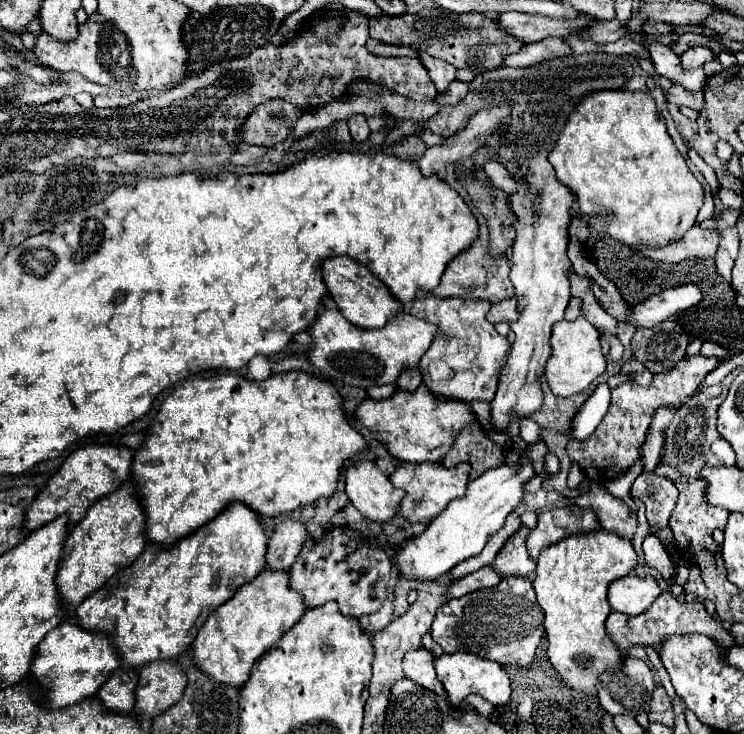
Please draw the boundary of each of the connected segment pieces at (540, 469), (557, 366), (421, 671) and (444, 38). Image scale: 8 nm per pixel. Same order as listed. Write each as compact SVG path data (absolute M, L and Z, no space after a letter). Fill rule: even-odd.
M537 443L537 445L533 445L533 447L527 447L523 455L529 457L529 459L533 461L533 465L535 465L535 473L537 473L539 477L543 477L543 479L553 477L551 473L545 471L545 455L547 455L547 445L545 445L545 443Z
M579 317L575 321L557 323L553 327L551 347L553 347L553 353L545 365L545 377L549 381L553 395L557 395L557 397L571 397L571 395L585 391L607 369L607 359L603 355L603 347L601 347L601 335L583 317Z
M421 647L421 649L415 649L415 651L409 651L405 655L405 661L403 661L403 671L407 675L407 679L411 681L417 681L417 685L437 693L439 697L447 697L439 677L437 677L437 671L435 671L435 665L433 665L433 657L431 653Z
M423 9L423 15L403 13L399 17L379 17L377 21L371 21L371 27L375 27L375 39L383 43L407 45L417 51L425 51L431 57L443 59L457 69L471 69L475 73L501 67L505 55L523 47L519 39L501 33L495 19L477 11L449 13L447 9Z

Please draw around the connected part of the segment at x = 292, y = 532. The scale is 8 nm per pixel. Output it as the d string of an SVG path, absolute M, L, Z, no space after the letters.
M285 519L281 525L277 525L275 533L269 539L267 565L271 569L289 569L295 563L297 555L301 553L305 539L307 539L305 523L297 519Z

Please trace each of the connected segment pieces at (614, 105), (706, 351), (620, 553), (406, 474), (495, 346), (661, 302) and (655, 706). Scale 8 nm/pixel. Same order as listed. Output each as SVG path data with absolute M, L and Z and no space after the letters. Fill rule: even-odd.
M607 89L587 95L577 107L577 113L569 115L557 145L549 153L549 163L557 179L577 193L579 213L589 229L605 233L629 247L657 249L679 241L695 225L697 213L705 201L703 185L693 177L683 155L669 137L665 117L657 111L653 97L643 91Z
M705 341L703 347L701 347L701 355L707 355L707 357L725 357L725 349L721 349L721 345L713 343L713 341Z
M597 531L589 535L573 535L567 537L551 547L545 547L537 559L537 575L533 581L537 601L541 609L545 611L545 633L547 633L547 657L553 669L557 671L559 679L571 687L573 691L579 691L587 697L597 695L597 681L601 673L607 669L621 669L625 661L625 653L619 649L619 645L609 637L605 631L605 619L611 613L611 605L607 601L607 587L625 575L629 575L637 565L637 555L635 549L629 541L617 537L615 533L609 531Z
M399 463L395 473L391 475L391 483L405 491L399 515L403 515L411 523L431 523L447 507L451 499L459 499L465 495L469 471L469 463L459 463L453 469L447 469L441 463Z
M417 293L409 313L413 317L425 319L439 327L439 337L433 341L431 349L425 353L419 365L423 383L433 395L441 395L445 399L459 399L459 401L493 399L497 391L497 377L511 345L485 319L489 307L491 303L487 301L465 301L461 297L441 299L441 297L435 297L433 293ZM431 371L435 371L433 377L431 377ZM449 371L451 375L447 377Z
M685 283L675 289L665 289L663 293L645 299L633 307L635 327L657 327L665 319L695 307L701 301L701 287L695 283Z
M657 687L655 693L653 693L653 699L651 699L651 711L669 711L673 705L671 705L671 699L667 695L667 691L663 687Z

